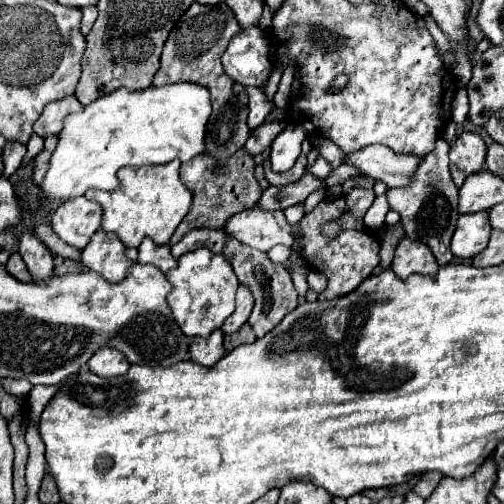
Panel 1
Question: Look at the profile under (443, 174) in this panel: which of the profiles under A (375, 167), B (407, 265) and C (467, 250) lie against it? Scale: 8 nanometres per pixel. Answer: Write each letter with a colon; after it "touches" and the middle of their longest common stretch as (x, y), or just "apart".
A: touches (410, 178)
B: touches (426, 245)
C: touches (452, 236)

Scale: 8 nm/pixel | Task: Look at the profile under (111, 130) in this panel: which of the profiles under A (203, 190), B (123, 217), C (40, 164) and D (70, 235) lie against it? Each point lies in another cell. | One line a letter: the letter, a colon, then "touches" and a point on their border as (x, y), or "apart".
A: touches (192, 157)
B: touches (133, 168)
C: touches (46, 168)
D: touches (72, 198)

